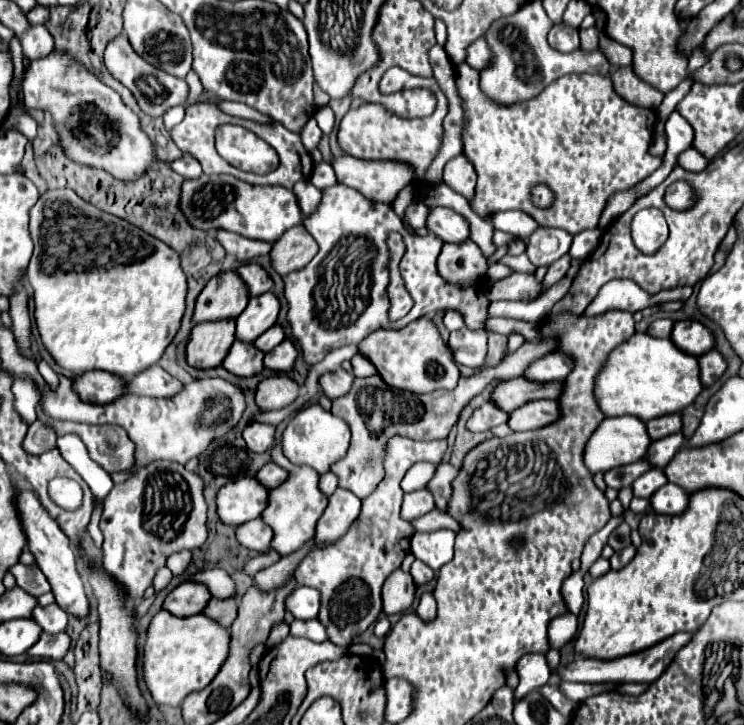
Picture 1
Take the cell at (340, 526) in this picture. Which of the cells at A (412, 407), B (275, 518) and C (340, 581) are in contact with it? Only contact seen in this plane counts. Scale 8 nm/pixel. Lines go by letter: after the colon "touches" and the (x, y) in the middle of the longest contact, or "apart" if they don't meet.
A: touches (350, 491)
B: touches (319, 518)
C: touches (347, 530)

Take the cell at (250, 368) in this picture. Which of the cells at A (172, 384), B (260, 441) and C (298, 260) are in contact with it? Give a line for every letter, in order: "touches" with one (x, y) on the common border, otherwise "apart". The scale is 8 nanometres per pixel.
A: apart
B: apart
C: apart

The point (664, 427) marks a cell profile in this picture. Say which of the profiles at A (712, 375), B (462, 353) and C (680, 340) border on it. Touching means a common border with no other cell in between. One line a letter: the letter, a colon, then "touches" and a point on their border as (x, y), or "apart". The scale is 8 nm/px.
A: apart
B: apart
C: apart

